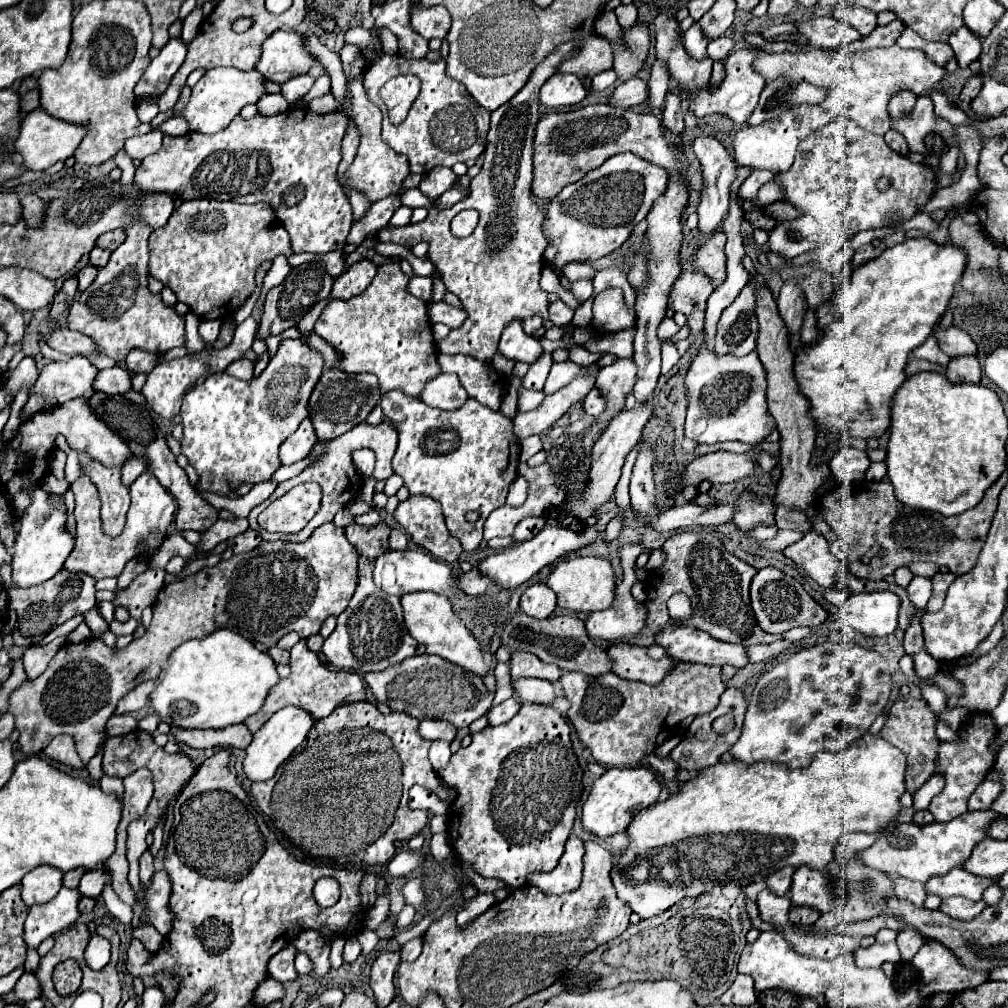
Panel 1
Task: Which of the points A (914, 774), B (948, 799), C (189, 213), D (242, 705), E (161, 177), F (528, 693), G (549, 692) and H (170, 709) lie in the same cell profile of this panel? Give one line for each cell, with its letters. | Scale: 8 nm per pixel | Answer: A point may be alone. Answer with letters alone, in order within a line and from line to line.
A
B
C
D H
E
F G

